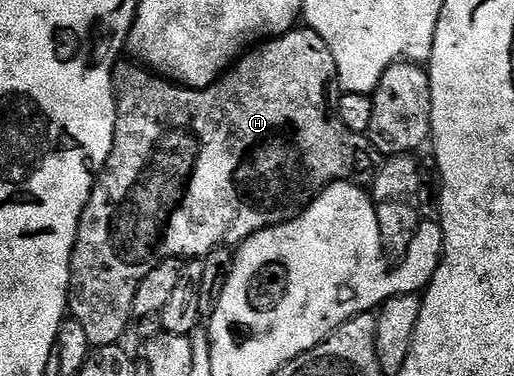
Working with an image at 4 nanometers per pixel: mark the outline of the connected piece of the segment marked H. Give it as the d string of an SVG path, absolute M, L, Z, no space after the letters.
M308 26L294 27L292 32L275 36L246 51L210 88L182 88L181 85L154 74L136 62L125 63L118 63L113 70L113 97L117 100L117 117L111 154L101 175L97 177L91 198L81 215L71 258L68 311L72 319L77 320L79 326L83 326L94 349L116 344L128 328L130 331L131 321L134 319L133 303L136 291L151 270L157 268L160 261L169 257L204 258L222 245L240 246L243 241L250 240L255 233L263 231L264 228L274 228L277 224L286 224L287 221L294 220L329 184L335 184L338 180L352 181L354 177L361 182L372 182L379 169L379 156L368 135L358 135L347 130L347 126L343 126L343 122L337 117L335 105L339 85L335 58L327 42L323 42L323 38L319 38L319 34L315 34Z

